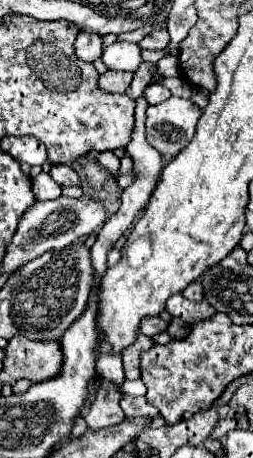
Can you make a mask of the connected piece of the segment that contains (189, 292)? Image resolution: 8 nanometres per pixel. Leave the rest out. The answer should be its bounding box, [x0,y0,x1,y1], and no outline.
[182,282,204,302]

